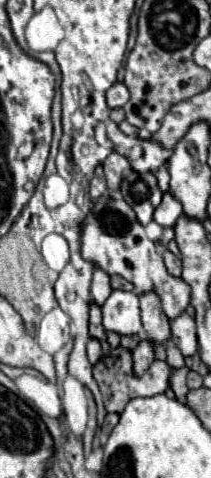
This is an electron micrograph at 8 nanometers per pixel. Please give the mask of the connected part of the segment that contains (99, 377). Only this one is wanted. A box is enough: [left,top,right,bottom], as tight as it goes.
[93,345,171,413]

